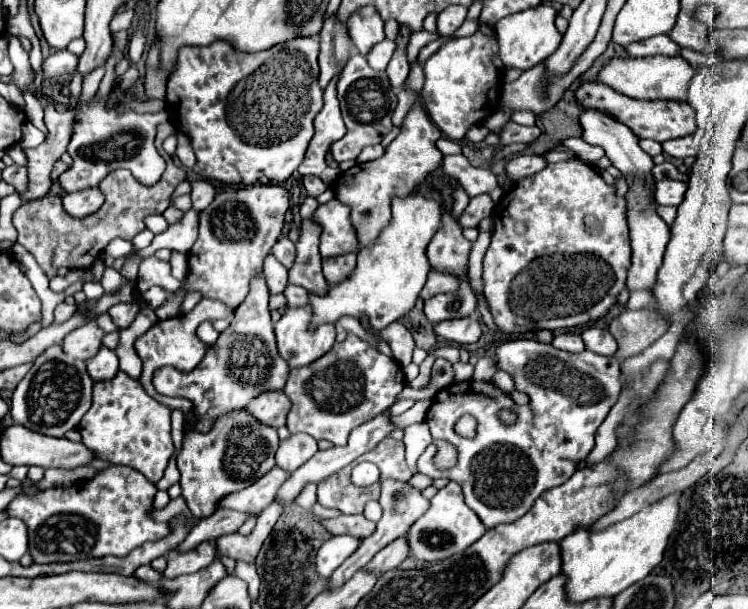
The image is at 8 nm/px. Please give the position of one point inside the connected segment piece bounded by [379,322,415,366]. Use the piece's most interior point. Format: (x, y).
(396, 335)

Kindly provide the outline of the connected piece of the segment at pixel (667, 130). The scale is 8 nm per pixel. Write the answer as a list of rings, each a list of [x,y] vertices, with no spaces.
[[[601,82],[581,84],[575,92],[575,98],[585,110],[601,110],[613,116],[615,120],[623,122],[627,128],[631,128],[631,132],[637,138],[651,138],[655,142],[665,142],[665,140],[673,140],[679,136],[687,136],[695,132],[697,128],[695,110],[687,102],[679,102],[679,100],[635,100],[635,98],[627,98],[615,92],[613,88]]]

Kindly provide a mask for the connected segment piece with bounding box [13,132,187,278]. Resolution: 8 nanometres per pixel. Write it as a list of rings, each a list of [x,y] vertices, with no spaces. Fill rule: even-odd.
[[[157,132],[155,146],[157,146],[159,154],[165,158],[167,170],[163,172],[161,180],[155,186],[143,186],[131,176],[131,172],[115,170],[101,182],[101,190],[105,194],[103,206],[95,214],[89,214],[87,218],[73,218],[67,212],[63,212],[59,196],[43,196],[35,204],[23,204],[13,214],[13,224],[19,232],[17,242],[35,256],[35,260],[47,272],[49,278],[55,276],[55,270],[59,266],[89,268],[93,264],[93,260],[97,258],[97,252],[103,252],[103,248],[111,240],[115,240],[115,238],[133,240],[133,236],[137,236],[141,230],[145,230],[145,222],[143,222],[145,216],[165,212],[165,208],[171,202],[171,194],[173,194],[175,186],[179,182],[187,180],[185,170],[175,166],[173,158],[167,156],[165,150],[161,148],[161,144],[167,136],[169,136],[169,132]]]

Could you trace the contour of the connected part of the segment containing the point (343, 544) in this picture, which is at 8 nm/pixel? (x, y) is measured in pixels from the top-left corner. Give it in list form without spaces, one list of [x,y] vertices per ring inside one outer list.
[[[333,536],[331,540],[327,540],[317,556],[315,556],[315,572],[319,578],[329,578],[331,572],[341,566],[345,562],[345,558],[349,558],[355,548],[359,546],[359,540],[353,536]]]

